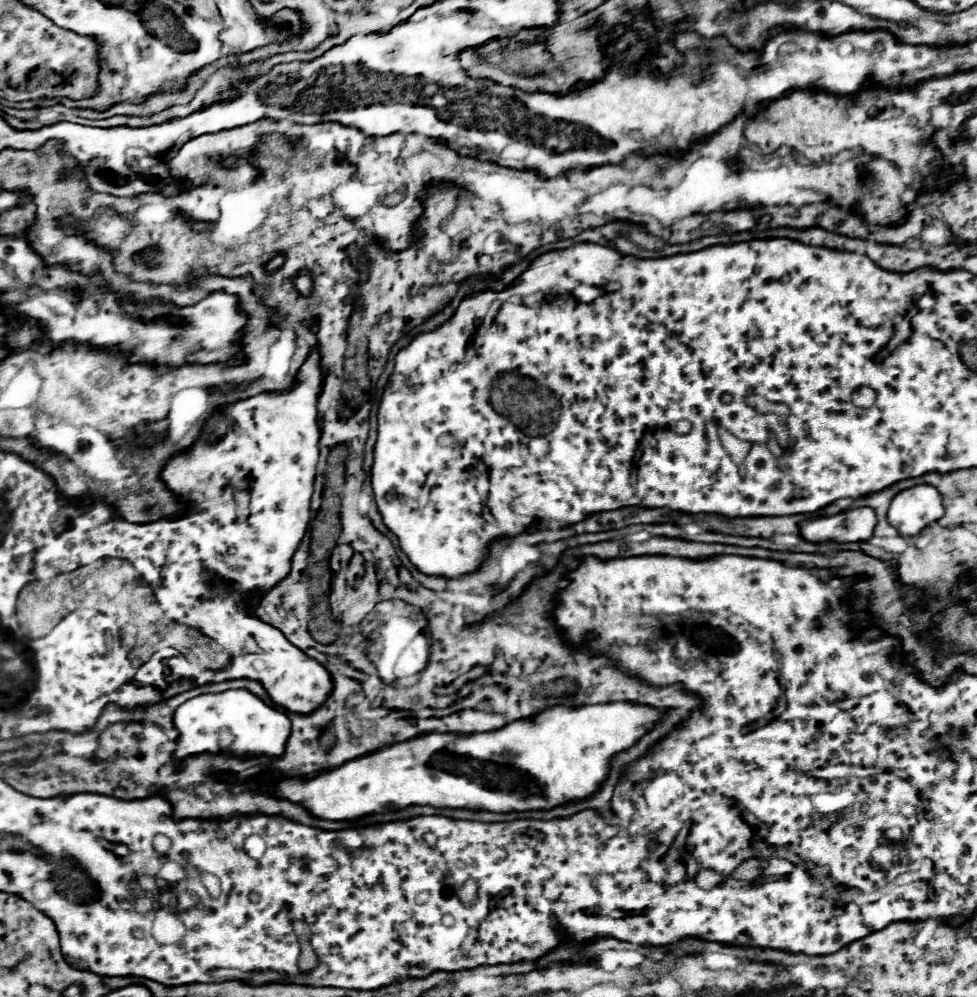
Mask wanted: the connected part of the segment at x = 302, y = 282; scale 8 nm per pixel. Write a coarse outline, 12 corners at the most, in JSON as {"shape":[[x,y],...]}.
{"shape":[[301,271],[295,287],[301,295],[309,295],[313,289],[311,275]]}

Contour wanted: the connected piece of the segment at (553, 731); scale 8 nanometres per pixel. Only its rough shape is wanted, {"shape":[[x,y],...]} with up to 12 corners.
{"shape":[[553,707],[427,733],[271,793],[355,821],[595,795],[667,715]]}

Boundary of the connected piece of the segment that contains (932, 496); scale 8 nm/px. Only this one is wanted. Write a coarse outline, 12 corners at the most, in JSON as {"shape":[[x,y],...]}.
{"shape":[[931,485],[901,491],[889,523],[917,535],[945,513]]}

